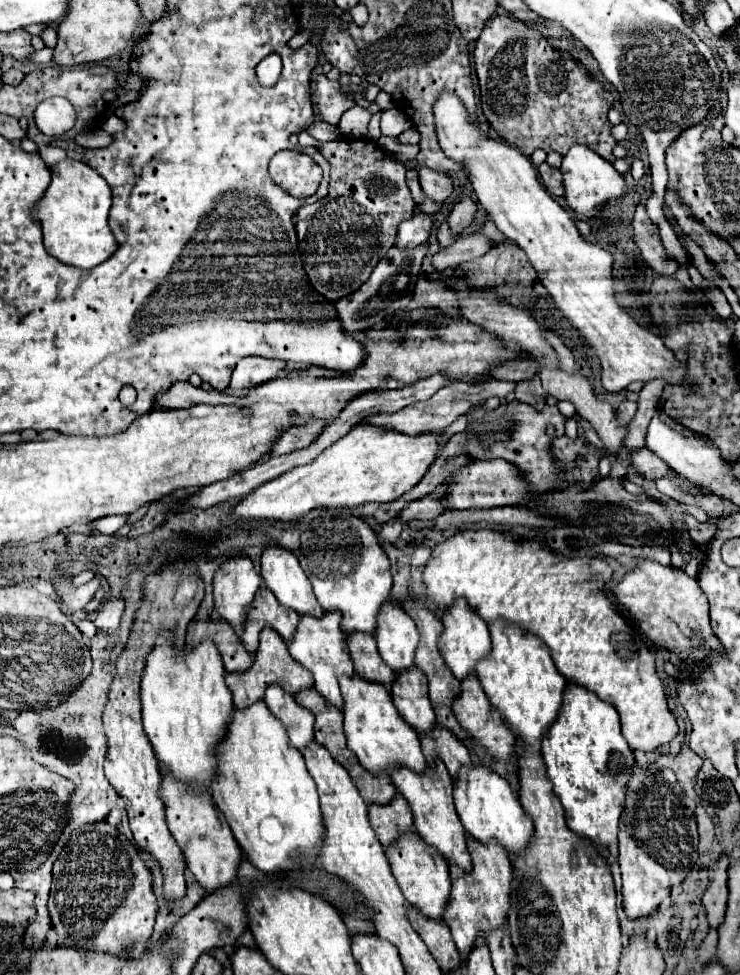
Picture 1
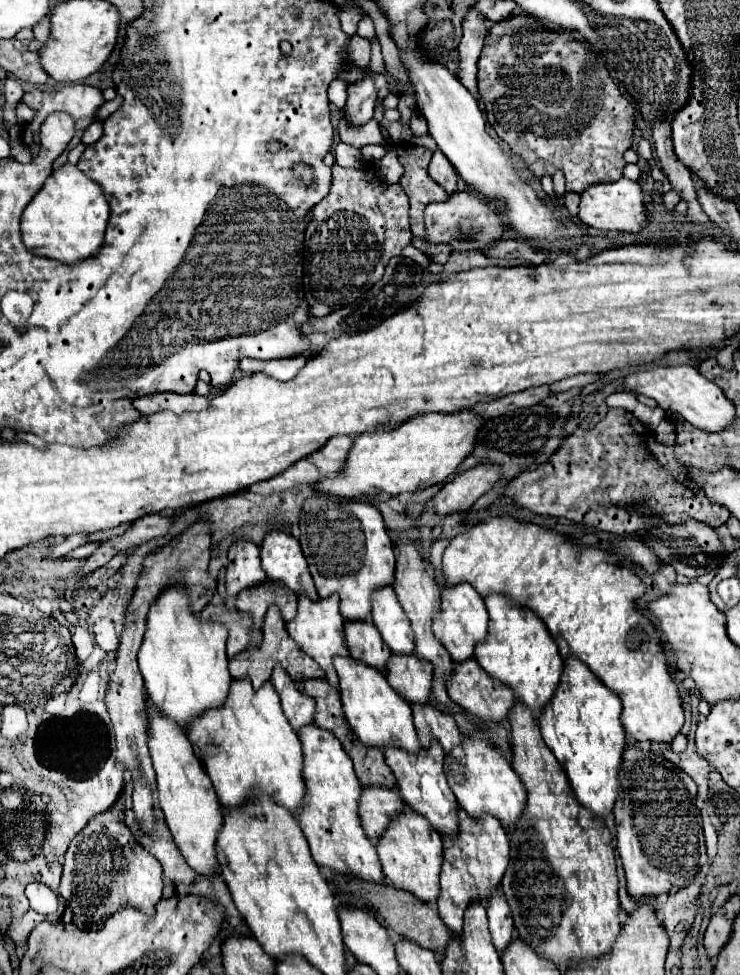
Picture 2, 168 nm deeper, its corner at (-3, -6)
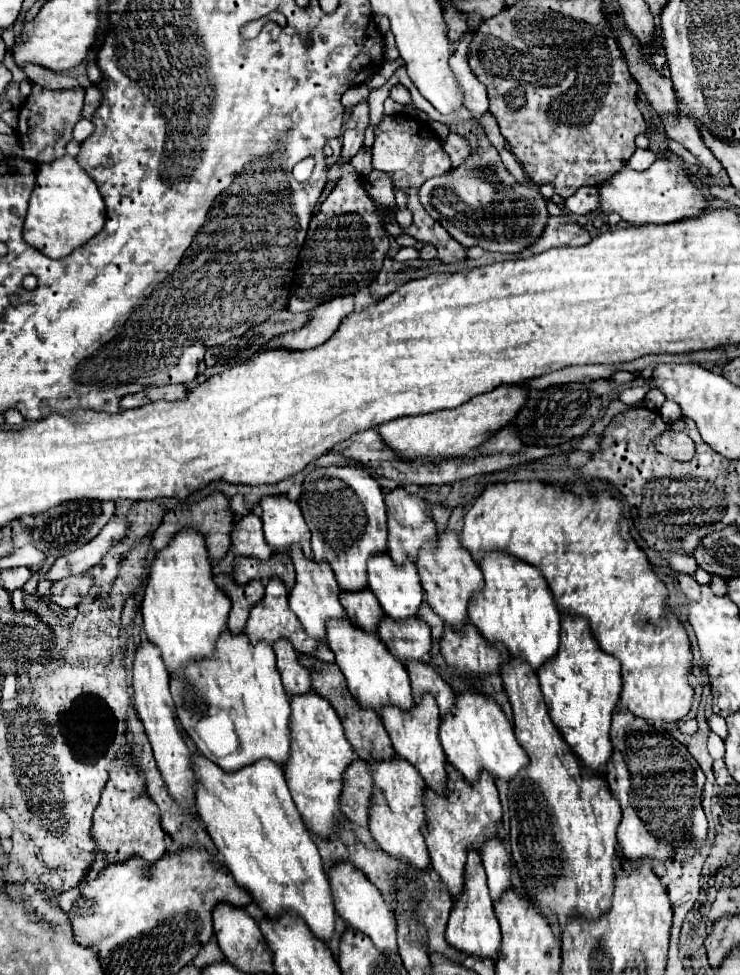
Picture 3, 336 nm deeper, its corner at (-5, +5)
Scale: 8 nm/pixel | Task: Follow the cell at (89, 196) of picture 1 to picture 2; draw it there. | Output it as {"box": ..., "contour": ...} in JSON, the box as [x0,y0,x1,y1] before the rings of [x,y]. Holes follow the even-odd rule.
{"box":[21,164,111,264],"contour":[[[65,164],[47,178],[45,186],[25,208],[21,216],[23,242],[39,256],[49,256],[63,264],[81,262],[99,252],[109,214],[111,208],[105,200],[103,188],[87,178],[75,164]]]}

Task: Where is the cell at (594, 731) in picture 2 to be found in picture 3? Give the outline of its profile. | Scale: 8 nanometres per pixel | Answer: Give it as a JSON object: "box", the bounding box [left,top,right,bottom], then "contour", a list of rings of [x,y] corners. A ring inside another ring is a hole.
{"box":[539,615,621,773],"contour":[[[561,615],[561,643],[559,653],[539,669],[541,691],[549,707],[549,715],[571,745],[577,757],[593,771],[601,773],[611,757],[611,713],[617,707],[621,693],[621,667],[619,659],[605,653],[591,633],[589,621],[579,615]]]}

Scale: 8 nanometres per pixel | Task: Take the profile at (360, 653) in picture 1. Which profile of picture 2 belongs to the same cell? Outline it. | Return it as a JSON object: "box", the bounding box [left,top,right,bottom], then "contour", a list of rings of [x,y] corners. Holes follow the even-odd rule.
{"box":[345,622,391,670],"contour":[[[347,622],[345,638],[353,660],[365,662],[367,666],[377,670],[385,670],[391,652],[389,648],[385,648],[385,642],[371,622]]]}

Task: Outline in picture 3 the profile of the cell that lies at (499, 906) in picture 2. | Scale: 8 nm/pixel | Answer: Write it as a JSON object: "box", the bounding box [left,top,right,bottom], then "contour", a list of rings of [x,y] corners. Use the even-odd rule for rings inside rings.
{"box":[481,835,511,901],"contour":[[[499,835],[489,837],[483,843],[481,849],[481,859],[483,859],[483,867],[487,871],[487,879],[489,879],[489,891],[493,901],[497,901],[501,897],[503,891],[507,891],[511,887],[511,863],[509,863],[509,853],[503,847],[503,841]]]}

